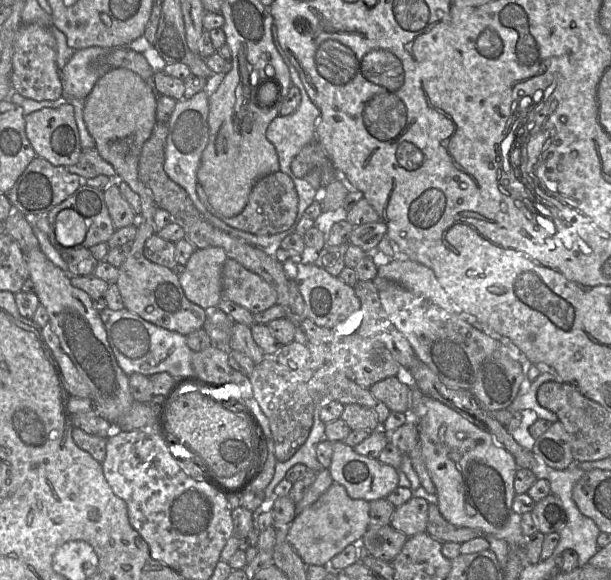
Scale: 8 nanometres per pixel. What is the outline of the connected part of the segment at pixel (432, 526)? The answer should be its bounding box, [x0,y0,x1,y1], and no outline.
[426,503,485,543]

